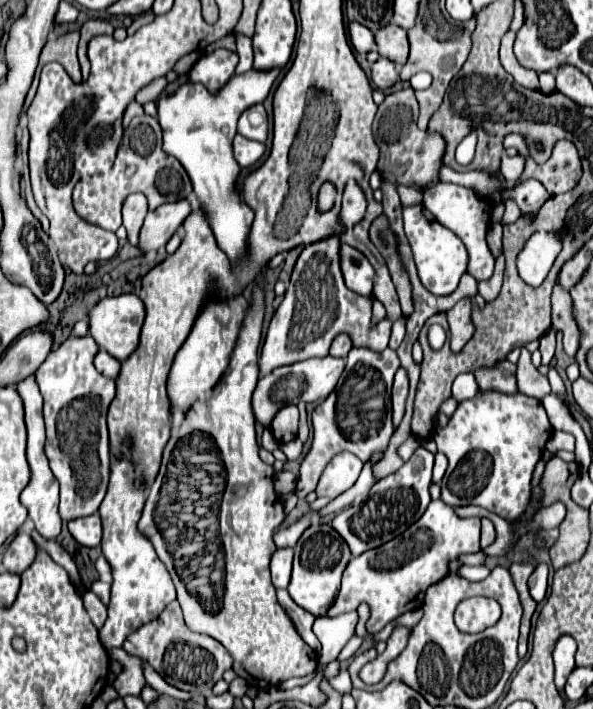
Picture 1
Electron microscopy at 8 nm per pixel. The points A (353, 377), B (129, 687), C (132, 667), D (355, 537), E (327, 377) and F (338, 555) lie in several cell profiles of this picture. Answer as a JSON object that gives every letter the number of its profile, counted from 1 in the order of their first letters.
{"A":1,"B":2,"C":2,"D":3,"E":4,"F":5}

